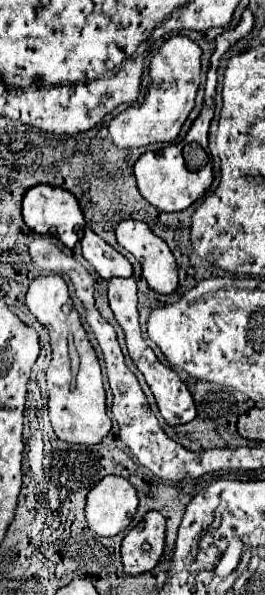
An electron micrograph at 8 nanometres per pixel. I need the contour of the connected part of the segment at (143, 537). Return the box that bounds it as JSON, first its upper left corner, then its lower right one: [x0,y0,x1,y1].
[122,511,166,575]

